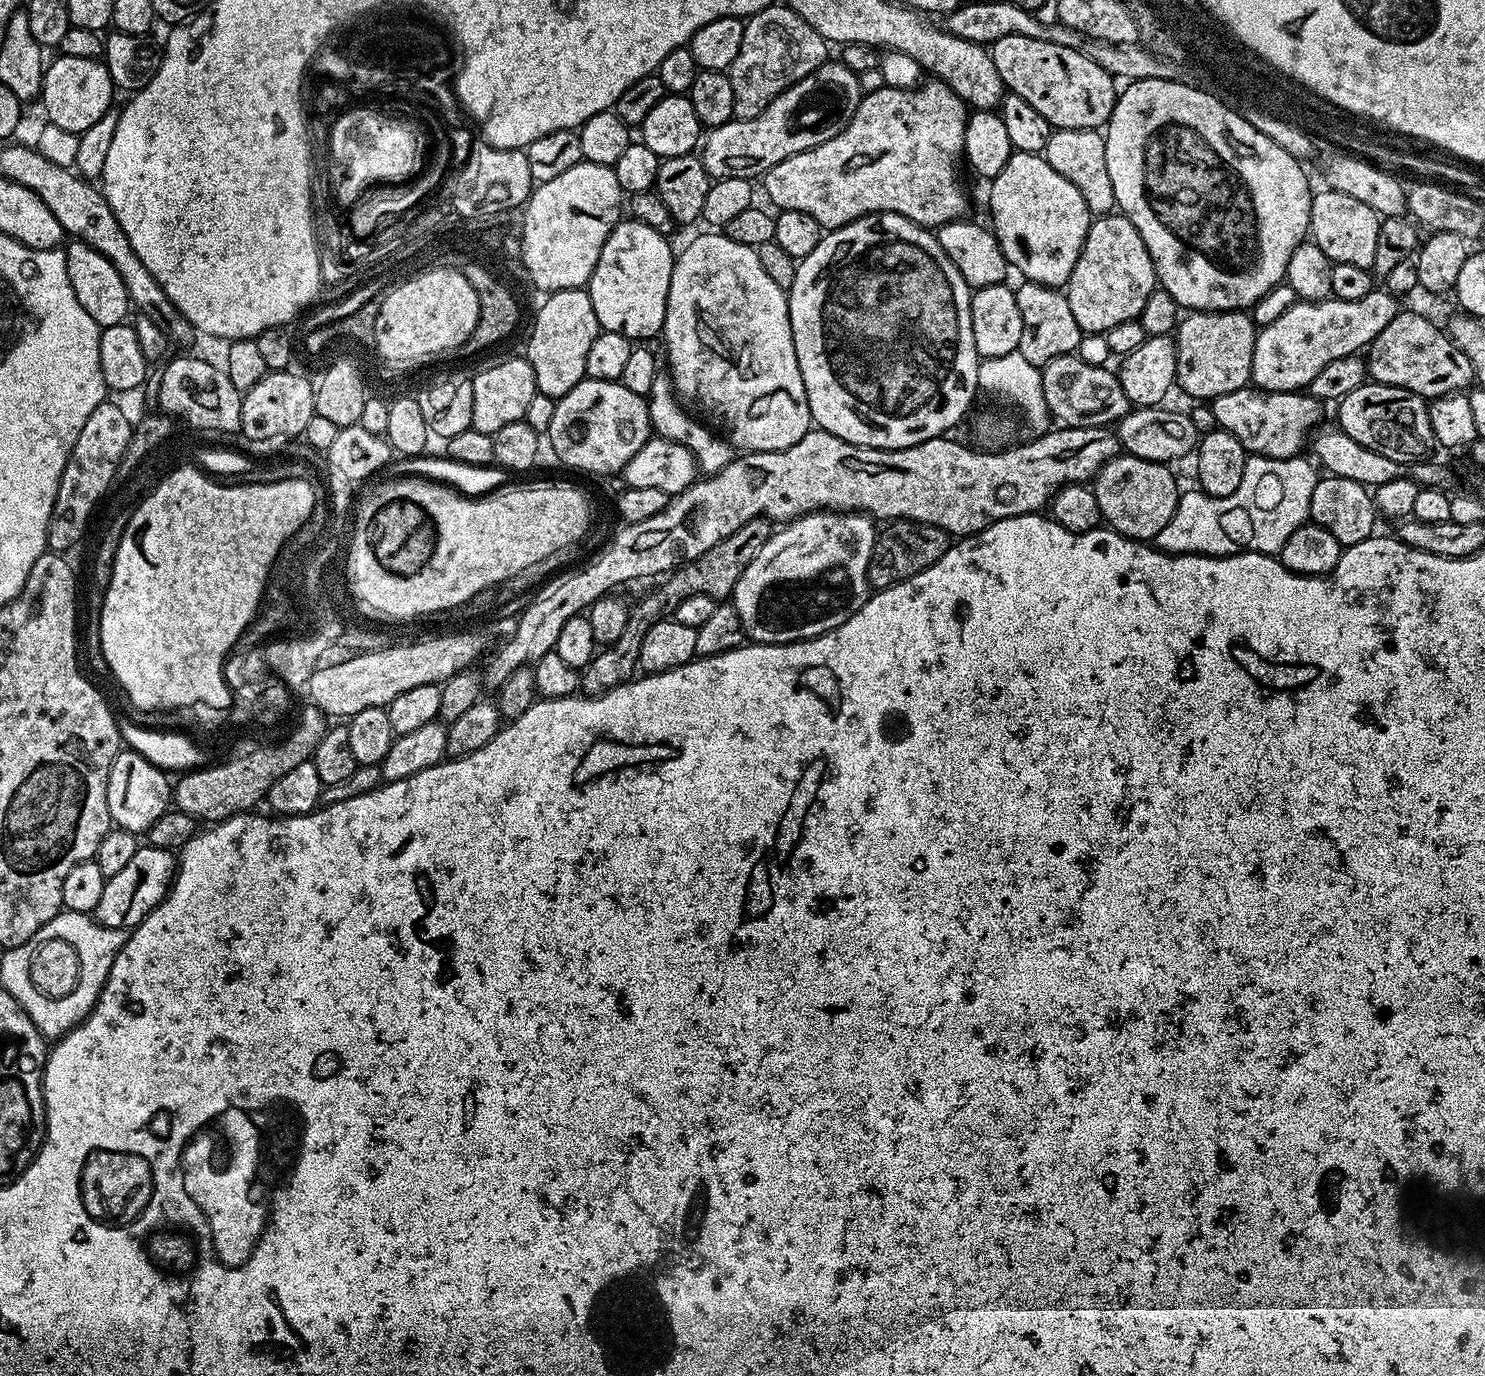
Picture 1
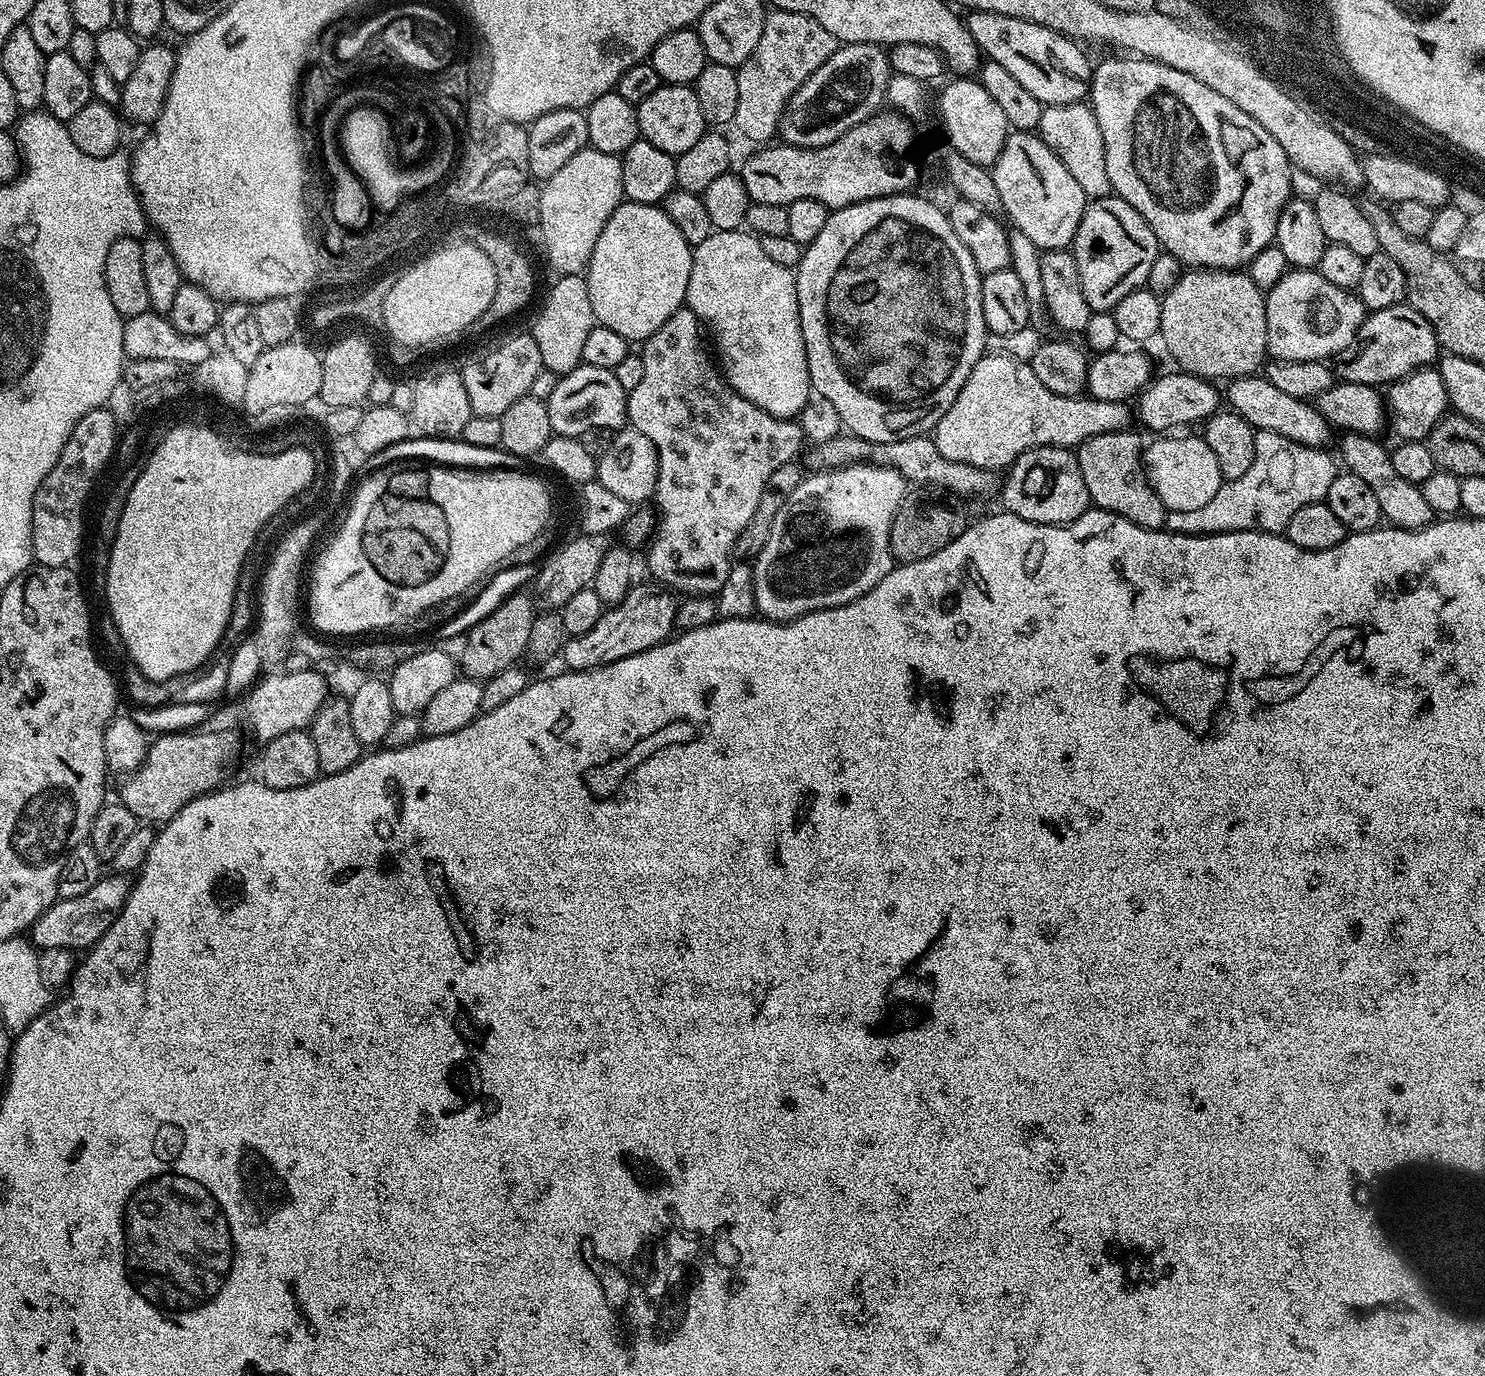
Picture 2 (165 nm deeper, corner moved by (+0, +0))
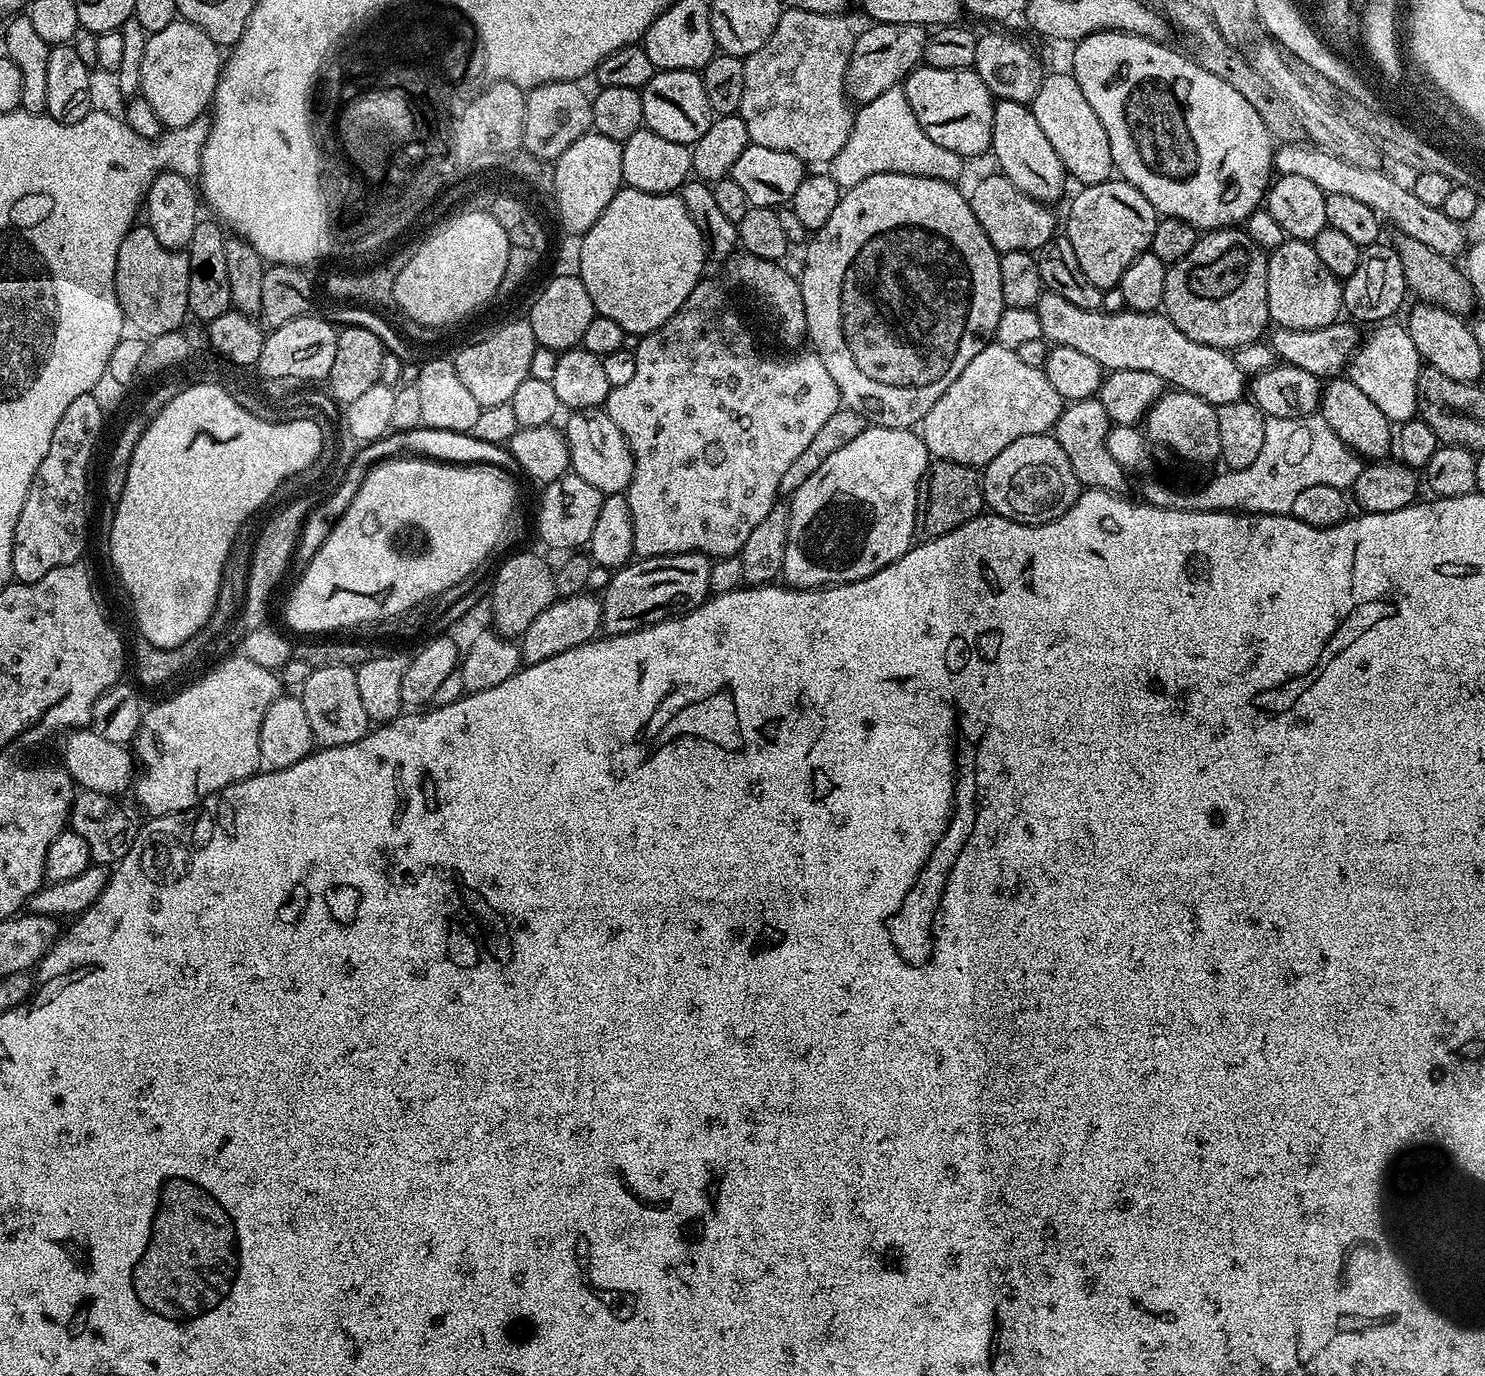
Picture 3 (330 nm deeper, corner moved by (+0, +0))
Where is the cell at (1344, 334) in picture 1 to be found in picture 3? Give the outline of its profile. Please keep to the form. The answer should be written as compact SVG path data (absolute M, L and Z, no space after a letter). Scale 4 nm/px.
M1285 239L1282 246L1271 249L1268 258L1268 318L1273 325L1294 330L1314 330L1337 323L1344 303L1344 289L1341 281L1314 254L1311 243L1306 240Z

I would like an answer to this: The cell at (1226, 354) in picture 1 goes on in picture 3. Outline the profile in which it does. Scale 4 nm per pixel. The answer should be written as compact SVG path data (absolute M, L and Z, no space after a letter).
M1233 226L1230 228L1213 228L1205 231L1199 237L1194 246L1194 250L1190 250L1190 254L1186 254L1186 258L1182 258L1178 263L1171 265L1166 274L1166 290L1164 291L1163 311L1174 322L1174 326L1178 326L1178 330L1182 330L1182 334L1186 334L1186 338L1194 338L1194 342L1205 344L1206 346L1214 346L1215 348L1223 348L1225 350L1235 350L1246 346L1247 344L1257 343L1261 339L1260 336L1269 331L1270 321L1268 318L1268 258L1269 253L1263 248L1259 248L1243 227Z

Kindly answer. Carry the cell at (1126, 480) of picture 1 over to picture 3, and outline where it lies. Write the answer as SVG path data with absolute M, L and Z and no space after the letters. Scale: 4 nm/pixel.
M1091 396L1085 400L1065 403L1056 423L1054 435L1058 446L1066 450L1066 458L1070 458L1070 466L1074 466L1074 474L1085 489L1097 488L1103 492L1120 494L1125 491L1123 488L1127 486L1130 476L1107 449L1109 429L1110 421L1102 402L1096 396Z

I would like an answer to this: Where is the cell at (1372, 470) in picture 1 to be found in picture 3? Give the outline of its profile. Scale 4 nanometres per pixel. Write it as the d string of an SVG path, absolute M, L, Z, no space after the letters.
M1047 290L1038 298L1035 309L1038 322L1042 322L1042 337L1049 345L1071 346L1094 358L1105 370L1142 370L1146 374L1158 374L1165 385L1194 394L1214 406L1245 399L1246 377L1238 370L1232 352L1186 338L1167 314L1131 310L1088 313Z

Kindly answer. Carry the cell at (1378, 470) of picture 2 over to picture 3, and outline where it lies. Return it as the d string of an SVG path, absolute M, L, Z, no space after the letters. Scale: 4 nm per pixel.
M1332 378L1323 385L1320 393L1320 403L1318 405L1318 415L1338 434L1342 442L1346 442L1348 448L1352 448L1365 461L1380 462L1392 451L1392 437L1394 435L1394 425L1392 421L1374 406L1371 398L1366 398L1358 386L1347 378Z

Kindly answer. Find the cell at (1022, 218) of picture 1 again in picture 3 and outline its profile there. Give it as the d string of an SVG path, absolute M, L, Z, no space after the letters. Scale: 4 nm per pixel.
M996 100L995 106L990 152L1000 163L999 175L1014 182L1022 194L1034 198L1039 204L1055 205L1055 200L1064 192L1066 173L1058 154L1054 154L1054 146L1050 146L1046 134L1042 134L1038 127L1031 107L1009 100Z

